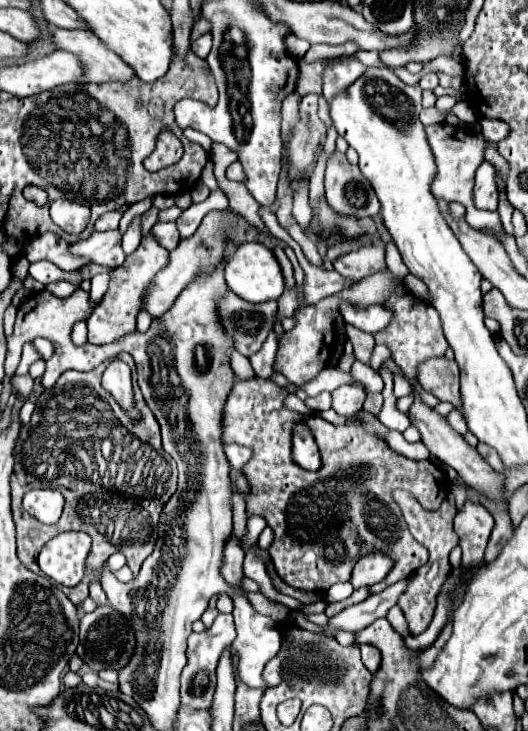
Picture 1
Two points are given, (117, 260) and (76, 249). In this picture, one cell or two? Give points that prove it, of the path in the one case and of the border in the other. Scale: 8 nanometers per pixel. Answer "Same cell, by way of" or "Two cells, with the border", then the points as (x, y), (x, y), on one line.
Same cell, by way of (119, 254)

